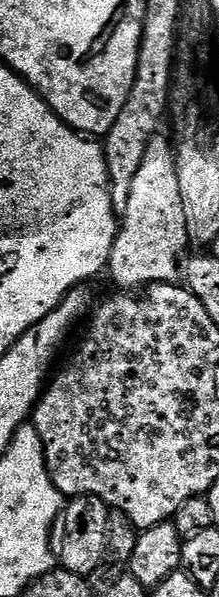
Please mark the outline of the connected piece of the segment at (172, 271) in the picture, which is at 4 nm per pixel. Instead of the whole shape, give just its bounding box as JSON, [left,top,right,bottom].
[106,134,184,291]

